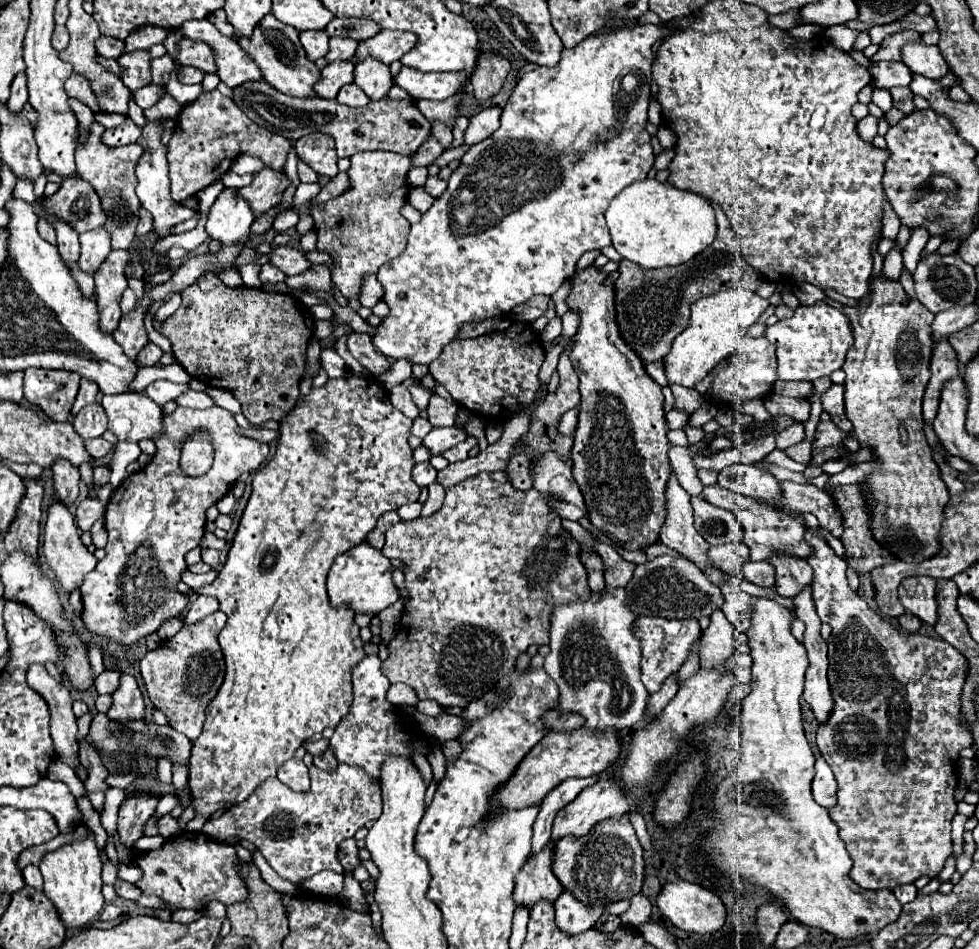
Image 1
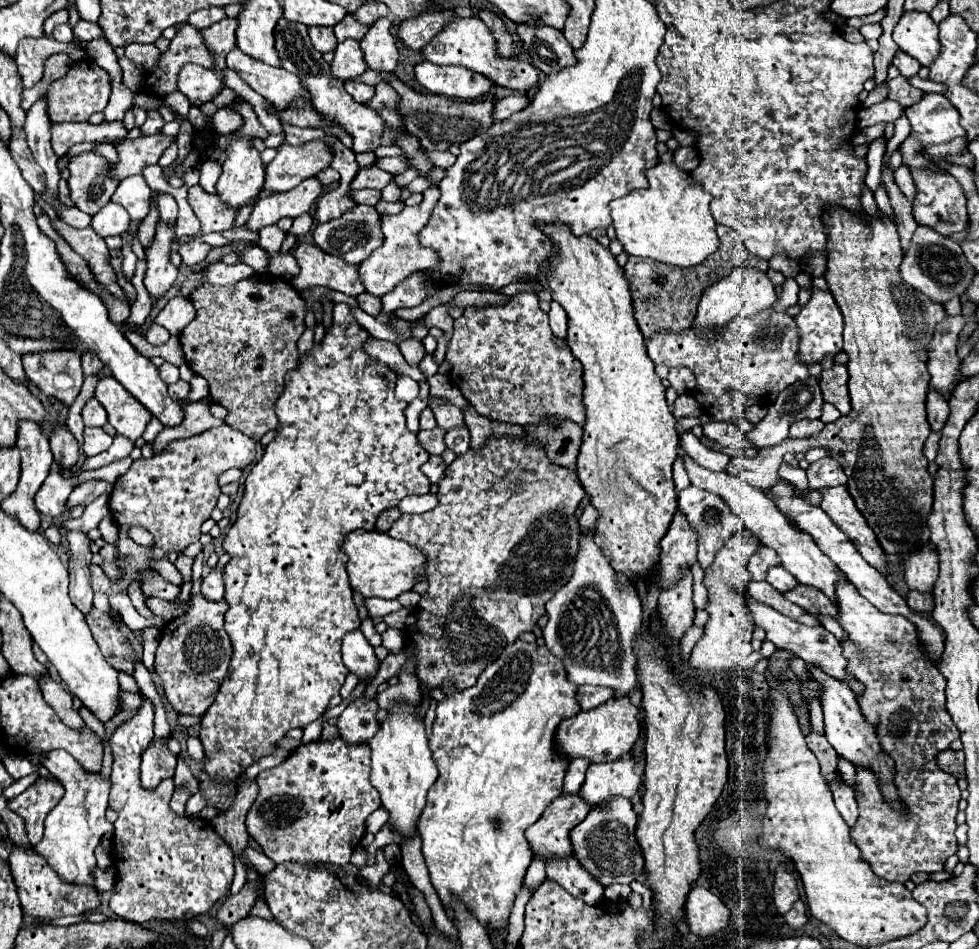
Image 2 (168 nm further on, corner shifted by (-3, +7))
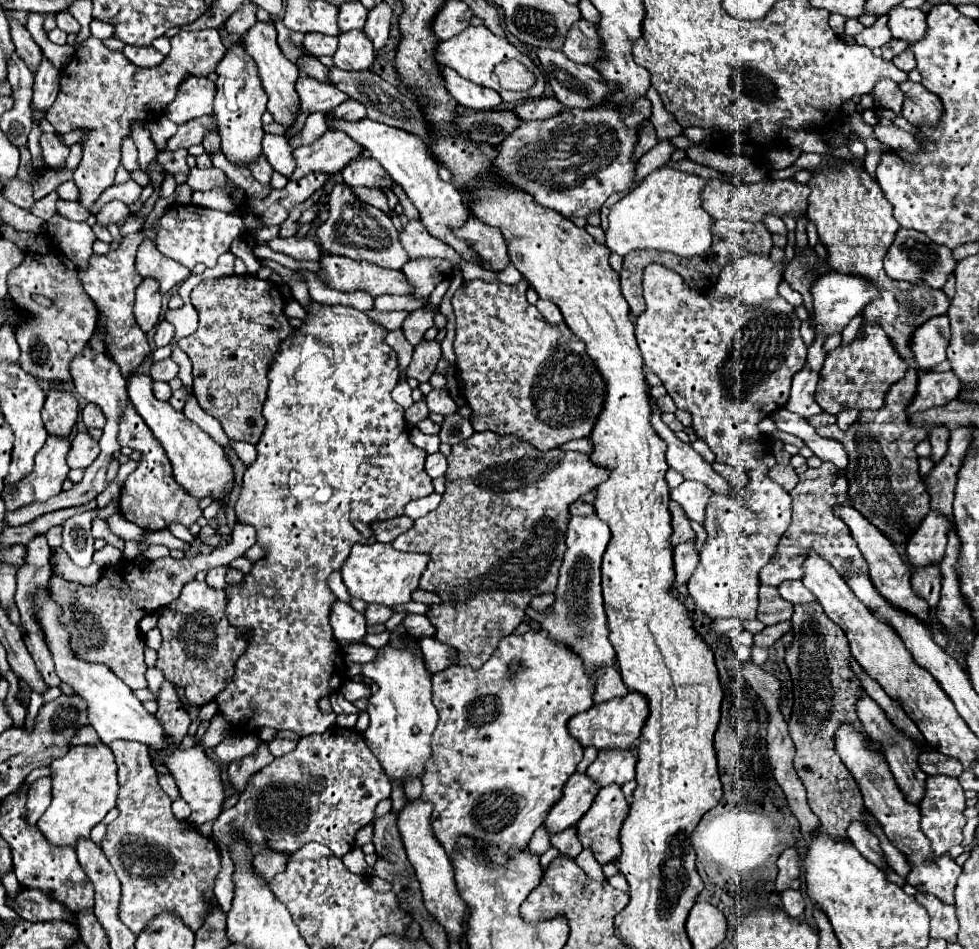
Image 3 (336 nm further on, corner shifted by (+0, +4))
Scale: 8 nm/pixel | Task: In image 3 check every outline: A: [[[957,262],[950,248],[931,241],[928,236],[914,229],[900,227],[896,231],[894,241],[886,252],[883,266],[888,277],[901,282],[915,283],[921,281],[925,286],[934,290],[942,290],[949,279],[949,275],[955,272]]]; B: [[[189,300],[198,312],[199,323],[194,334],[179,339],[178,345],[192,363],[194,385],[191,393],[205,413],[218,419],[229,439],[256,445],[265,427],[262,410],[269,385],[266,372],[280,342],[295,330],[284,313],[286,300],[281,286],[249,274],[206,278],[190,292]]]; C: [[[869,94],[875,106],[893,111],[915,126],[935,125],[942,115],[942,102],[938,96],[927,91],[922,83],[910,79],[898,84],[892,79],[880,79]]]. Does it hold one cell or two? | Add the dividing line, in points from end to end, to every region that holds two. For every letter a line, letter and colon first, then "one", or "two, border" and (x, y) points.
A: one
B: one
C: two, border (897, 84), (897, 87), (903, 94), (901, 114)

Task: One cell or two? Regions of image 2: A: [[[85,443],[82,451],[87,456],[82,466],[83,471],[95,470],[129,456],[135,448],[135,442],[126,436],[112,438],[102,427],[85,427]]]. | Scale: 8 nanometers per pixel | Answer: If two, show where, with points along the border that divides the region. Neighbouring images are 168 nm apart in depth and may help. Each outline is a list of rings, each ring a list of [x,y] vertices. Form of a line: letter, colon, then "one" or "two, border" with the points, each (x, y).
A: two, border (113, 438), (107, 449), (87, 457)

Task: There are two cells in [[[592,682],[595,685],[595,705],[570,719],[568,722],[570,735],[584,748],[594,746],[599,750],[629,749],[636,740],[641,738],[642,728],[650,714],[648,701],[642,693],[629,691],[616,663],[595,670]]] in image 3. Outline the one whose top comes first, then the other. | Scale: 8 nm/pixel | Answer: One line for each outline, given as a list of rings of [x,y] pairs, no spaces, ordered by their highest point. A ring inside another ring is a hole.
[[[616,663],[602,666],[601,670],[595,670],[592,682],[595,685],[594,702],[603,703],[610,699],[627,695],[628,686],[624,684]]]
[[[628,690],[623,697],[595,703],[588,711],[574,715],[568,722],[568,731],[584,748],[594,746],[599,750],[629,749],[641,738],[641,731],[649,714],[649,704],[645,696]]]

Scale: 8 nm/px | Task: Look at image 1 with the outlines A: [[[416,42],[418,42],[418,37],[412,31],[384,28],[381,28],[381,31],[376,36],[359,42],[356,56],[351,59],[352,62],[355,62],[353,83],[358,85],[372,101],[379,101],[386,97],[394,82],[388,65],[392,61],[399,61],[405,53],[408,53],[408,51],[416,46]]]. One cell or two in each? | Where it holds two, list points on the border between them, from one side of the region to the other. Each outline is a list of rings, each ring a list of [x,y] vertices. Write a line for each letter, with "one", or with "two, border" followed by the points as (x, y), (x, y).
A: two, border (355, 62), (359, 57), (370, 55), (379, 58), (387, 65)

